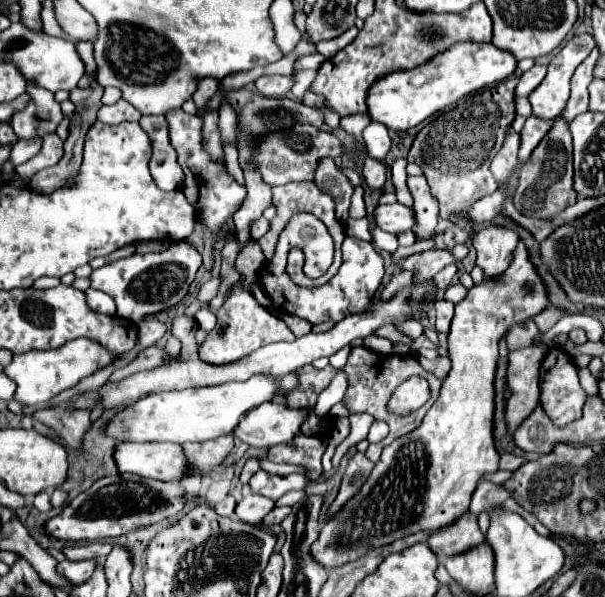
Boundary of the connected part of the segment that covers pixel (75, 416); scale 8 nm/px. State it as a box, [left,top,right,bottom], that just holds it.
[33,404,91,450]

